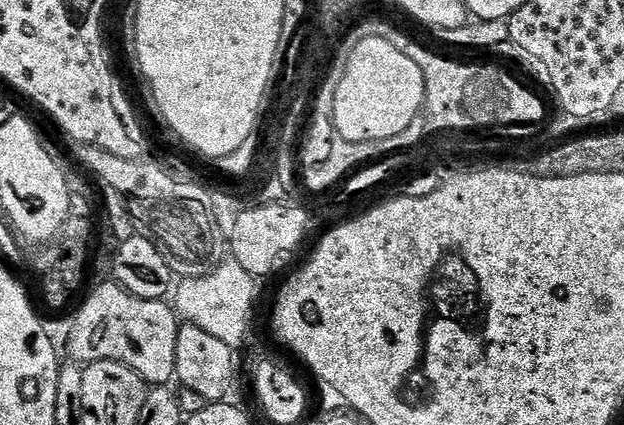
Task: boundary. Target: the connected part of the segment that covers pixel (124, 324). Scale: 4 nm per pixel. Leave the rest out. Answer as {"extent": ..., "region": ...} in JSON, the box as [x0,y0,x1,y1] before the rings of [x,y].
{"extent":[70,280,180,387],"region":[[[113,280],[98,286],[78,310],[78,319],[70,330],[70,355],[79,364],[92,362],[119,362],[132,368],[151,387],[166,386],[175,381],[176,336],[180,319],[171,303],[166,300],[144,300],[132,296]]]}

